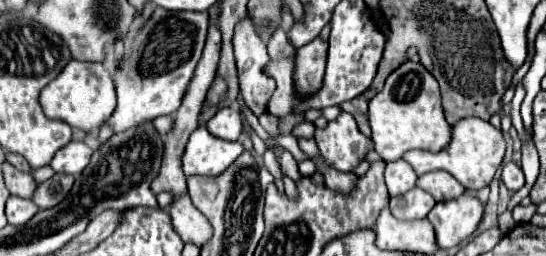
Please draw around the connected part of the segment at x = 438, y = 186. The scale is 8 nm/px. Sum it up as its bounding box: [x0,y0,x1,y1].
[418,172,464,202]

